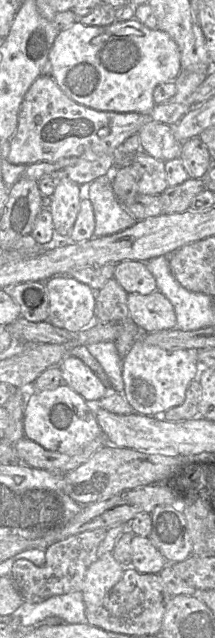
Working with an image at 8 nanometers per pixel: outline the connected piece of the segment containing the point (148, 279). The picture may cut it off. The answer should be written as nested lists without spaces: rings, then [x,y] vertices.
[[[127,260],[117,263],[114,278],[128,294],[148,295],[158,290],[153,274],[141,261]]]

